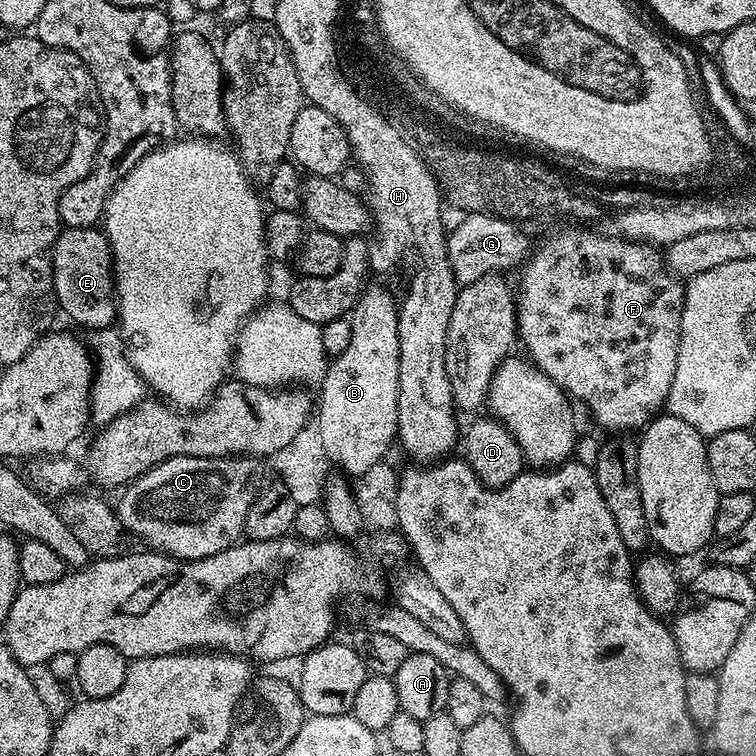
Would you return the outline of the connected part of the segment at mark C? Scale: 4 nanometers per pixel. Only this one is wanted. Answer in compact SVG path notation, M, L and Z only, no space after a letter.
M245 455L218 458L175 456L137 476L119 493L120 501L114 504L116 516L129 537L145 540L149 549L163 552L165 556L174 556L177 560L201 560L213 556L231 548L244 536L246 514L261 483L260 468L255 463L253 457Z

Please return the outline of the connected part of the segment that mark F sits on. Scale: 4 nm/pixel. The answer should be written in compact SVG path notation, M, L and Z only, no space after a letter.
M568 228L553 240L537 243L520 274L520 292L518 288L515 297L516 326L532 363L573 401L586 404L593 418L609 428L609 433L628 434L631 428L643 429L667 405L680 345L685 285L668 271L663 255L653 245L638 240Z

